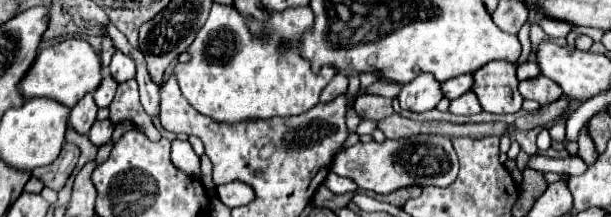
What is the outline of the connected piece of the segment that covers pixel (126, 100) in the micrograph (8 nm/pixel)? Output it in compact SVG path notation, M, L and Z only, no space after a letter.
M130 82L118 86L118 92L110 104L108 118L114 126L130 120L136 126L136 130L140 130L146 138L150 138L152 142L160 140L160 132L156 130L156 126L152 124L152 120L148 118L148 114L144 112L144 108L140 104L138 86L130 86Z

